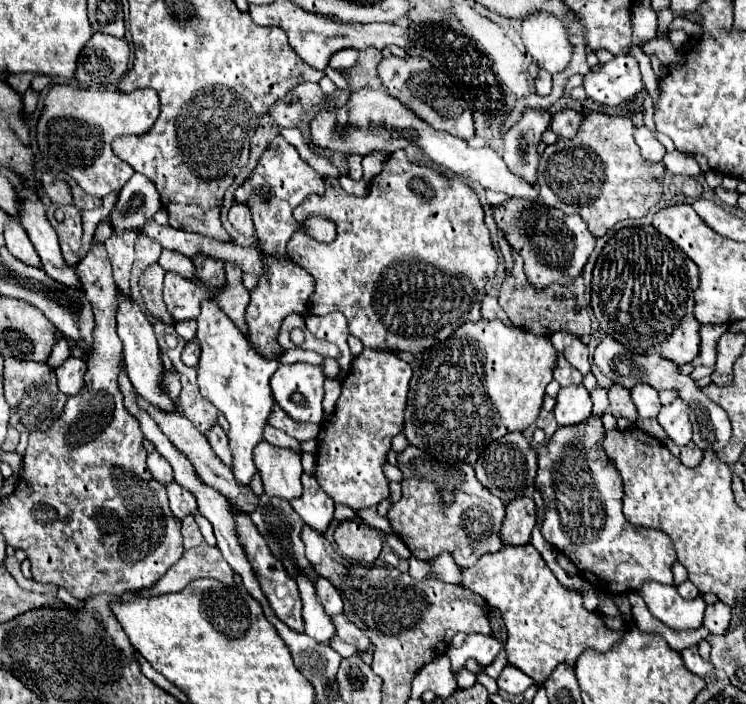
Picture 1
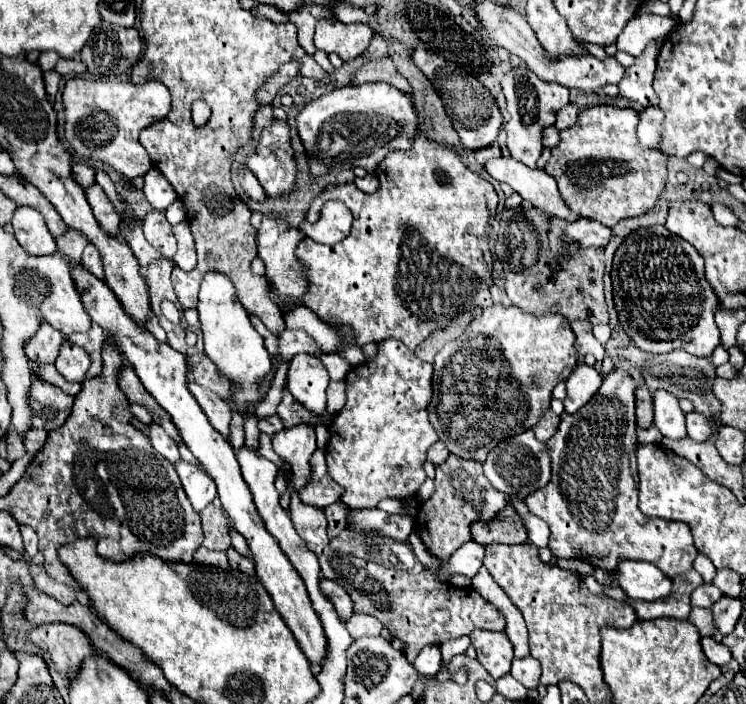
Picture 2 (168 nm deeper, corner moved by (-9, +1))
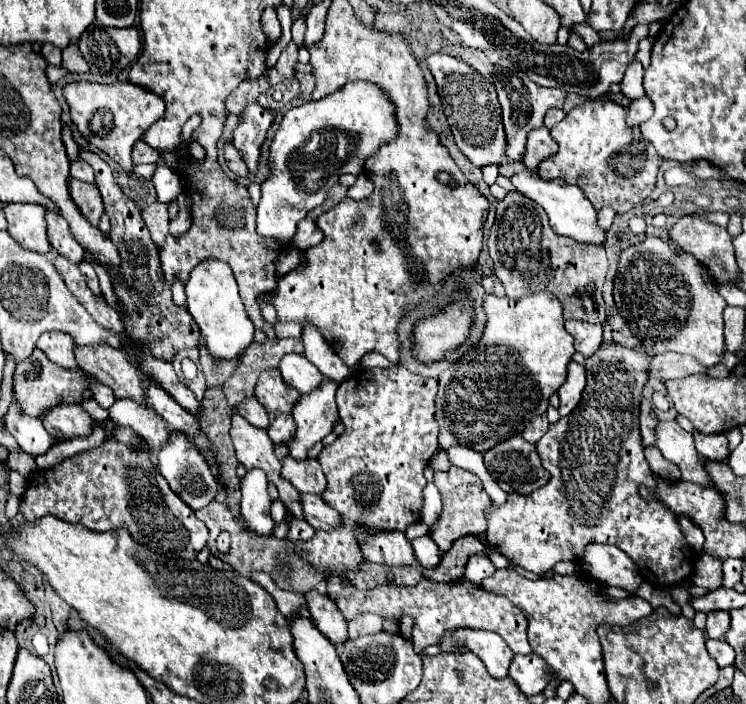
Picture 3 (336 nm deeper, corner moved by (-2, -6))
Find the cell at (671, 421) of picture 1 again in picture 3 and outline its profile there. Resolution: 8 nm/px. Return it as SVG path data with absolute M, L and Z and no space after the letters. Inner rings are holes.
M694 432L696 440L696 450L702 454L702 458L712 460L712 462L726 462L730 456L728 450L728 440L724 434L702 434Z

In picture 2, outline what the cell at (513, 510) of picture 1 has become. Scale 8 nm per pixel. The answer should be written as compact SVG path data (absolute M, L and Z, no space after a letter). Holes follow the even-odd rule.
M509 503L499 511L499 515L491 523L475 523L471 527L471 535L477 543L505 543L505 545L519 545L527 541L527 529L523 525L521 515Z

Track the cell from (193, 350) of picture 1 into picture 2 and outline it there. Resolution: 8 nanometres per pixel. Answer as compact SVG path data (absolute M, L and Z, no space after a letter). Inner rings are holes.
M79 263L69 265L69 267L71 267L71 279L75 281L75 289L79 291L81 303L83 303L85 311L89 313L89 317L97 325L101 325L105 333L109 333L115 339L115 343L119 345L119 349L123 351L125 359L135 369L135 373L141 379L141 383L145 385L145 389L171 415L173 423L177 425L177 429L181 433L183 443L189 447L189 451L199 459L203 469L215 481L217 497L219 497L225 513L233 521L233 527L247 539L251 557L255 561L255 575L259 577L261 585L271 595L271 599L275 603L275 609L281 613L283 621L287 623L287 627L295 635L301 651L311 661L313 673L317 673L319 671L319 663L323 661L323 651L325 651L323 627L319 627L319 617L315 615L315 611L311 611L311 601L309 601L307 589L303 587L303 579L299 579L299 573L295 571L295 567L291 567L291 561L283 555L283 551L281 551L279 543L275 541L275 537L271 537L271 533L267 533L267 529L263 525L263 519L255 511L255 503L251 499L251 491L249 491L247 483L241 477L241 469L239 469L239 463L235 459L235 451L233 451L231 443L227 439L223 439L223 435L219 435L211 427L207 415L201 411L199 403L195 401L195 397L187 389L187 371L189 371L187 355L175 351L167 343L159 345L157 339L147 329L135 327L135 323L131 323L127 319L127 313L123 311L121 303L117 303L113 291L107 287L105 281L97 279L95 275L91 275Z

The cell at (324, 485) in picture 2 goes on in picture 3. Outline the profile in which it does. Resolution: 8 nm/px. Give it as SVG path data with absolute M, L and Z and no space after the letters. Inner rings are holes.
M286 458L282 462L282 476L286 480L290 480L298 488L298 492L320 494L326 488L326 476L324 476L318 460Z

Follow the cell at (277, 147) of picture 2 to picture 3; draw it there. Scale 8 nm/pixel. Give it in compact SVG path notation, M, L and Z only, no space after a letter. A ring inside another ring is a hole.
M258 102L248 104L240 114L240 122L234 130L232 142L240 150L250 172L256 172L256 160L260 156L260 148L272 120L274 120L272 110L262 108Z

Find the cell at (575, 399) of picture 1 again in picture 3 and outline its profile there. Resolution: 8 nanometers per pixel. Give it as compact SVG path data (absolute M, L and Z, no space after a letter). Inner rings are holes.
M570 362L568 364L568 380L558 390L558 396L560 396L558 412L560 412L560 416L568 416L576 408L576 404L580 402L584 386L586 386L584 366L578 362Z

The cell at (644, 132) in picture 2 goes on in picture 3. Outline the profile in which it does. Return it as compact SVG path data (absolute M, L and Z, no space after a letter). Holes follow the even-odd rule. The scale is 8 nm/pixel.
M642 96L642 98L636 98L630 102L626 122L632 126L640 126L640 122L648 120L650 116L652 116L652 102L646 96Z

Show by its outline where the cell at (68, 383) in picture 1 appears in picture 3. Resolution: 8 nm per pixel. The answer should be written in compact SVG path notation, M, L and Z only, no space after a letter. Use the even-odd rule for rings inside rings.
M44 332L38 340L38 348L58 366L76 368L74 340L66 332Z

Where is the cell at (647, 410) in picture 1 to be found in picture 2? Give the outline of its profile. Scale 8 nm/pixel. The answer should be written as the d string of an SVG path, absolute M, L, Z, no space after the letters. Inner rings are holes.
M655 391L653 393L653 405L655 405L655 421L653 425L669 439L681 439L687 435L683 427L683 411L679 409L679 401L669 391Z

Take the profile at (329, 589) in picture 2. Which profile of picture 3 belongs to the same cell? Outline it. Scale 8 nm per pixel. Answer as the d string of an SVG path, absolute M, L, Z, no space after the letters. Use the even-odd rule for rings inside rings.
M310 590L306 592L306 606L314 626L332 644L342 644L348 640L348 622L328 596L320 594L318 590Z

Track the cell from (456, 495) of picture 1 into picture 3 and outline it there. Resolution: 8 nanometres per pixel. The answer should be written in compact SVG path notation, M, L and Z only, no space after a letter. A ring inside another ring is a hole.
M450 466L448 472L434 472L434 484L438 486L442 494L444 510L438 522L430 528L430 534L434 542L440 546L440 552L444 554L446 550L452 548L454 540L468 536L468 534L480 534L486 530L486 508L492 504L492 500L482 488L480 478L474 472L468 472L458 466Z

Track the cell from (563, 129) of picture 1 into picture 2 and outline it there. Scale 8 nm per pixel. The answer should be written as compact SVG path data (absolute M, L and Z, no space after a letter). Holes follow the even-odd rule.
M575 105L563 107L563 109L559 111L559 115L557 115L555 127L557 127L557 129L569 129L569 127L573 127L573 125L577 123L577 115L579 115L579 109L577 109Z

